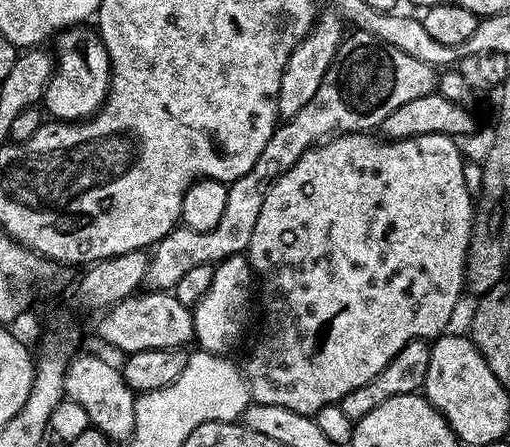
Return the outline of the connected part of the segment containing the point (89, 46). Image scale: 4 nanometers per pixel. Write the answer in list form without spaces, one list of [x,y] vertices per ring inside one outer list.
[[[66,28],[56,35],[53,79],[45,90],[43,106],[57,120],[85,120],[101,109],[105,95],[111,89],[109,54],[96,29]]]

